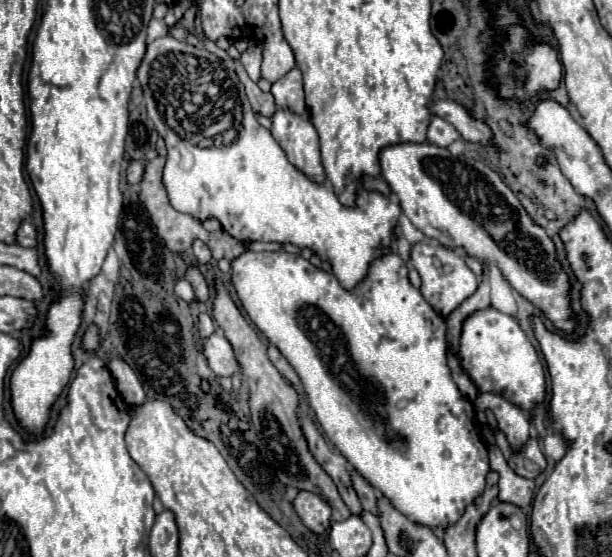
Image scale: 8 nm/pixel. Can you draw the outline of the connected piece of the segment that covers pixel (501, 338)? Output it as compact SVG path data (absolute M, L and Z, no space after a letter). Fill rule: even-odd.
M484 308L470 314L462 324L458 356L462 368L480 392L500 394L524 410L530 410L536 402L544 400L546 382L542 364L534 346L512 316L494 308Z

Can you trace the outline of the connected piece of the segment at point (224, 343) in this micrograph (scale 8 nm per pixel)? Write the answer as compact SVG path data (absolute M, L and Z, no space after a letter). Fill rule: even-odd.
M212 334L206 342L204 342L204 356L208 358L210 368L218 374L218 376L232 376L236 372L240 372L240 364L234 358L232 346L224 336Z

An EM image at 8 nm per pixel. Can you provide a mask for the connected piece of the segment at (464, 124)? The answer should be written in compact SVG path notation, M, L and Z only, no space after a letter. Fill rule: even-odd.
M438 100L430 104L430 112L448 120L460 134L464 140L470 142L480 142L480 144L490 144L492 142L492 132L490 128L480 122L474 120L468 110L464 110L460 104L452 102L452 100Z

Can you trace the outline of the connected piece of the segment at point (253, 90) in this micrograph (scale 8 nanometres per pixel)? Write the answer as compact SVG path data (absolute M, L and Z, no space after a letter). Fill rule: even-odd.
M234 60L234 70L236 70L240 82L246 86L246 94L248 94L248 100L250 100L254 112L260 112L260 114L264 114L264 116L272 116L274 110L276 110L276 104L274 104L272 94L264 94L264 92L258 88L258 84L256 84L254 80L250 80L250 76L246 74L246 70L244 70L244 66L240 64L240 60Z

